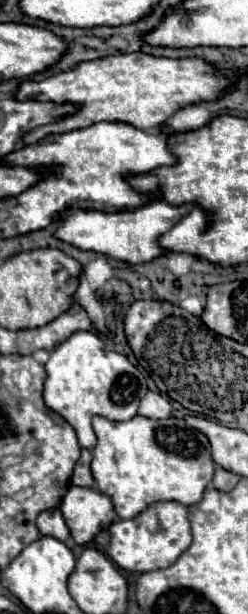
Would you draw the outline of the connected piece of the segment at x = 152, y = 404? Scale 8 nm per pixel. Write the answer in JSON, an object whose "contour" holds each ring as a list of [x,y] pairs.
{"contour":[[[146,392],[146,396],[140,400],[138,414],[146,418],[168,418],[172,414],[172,406],[162,394]]]}

